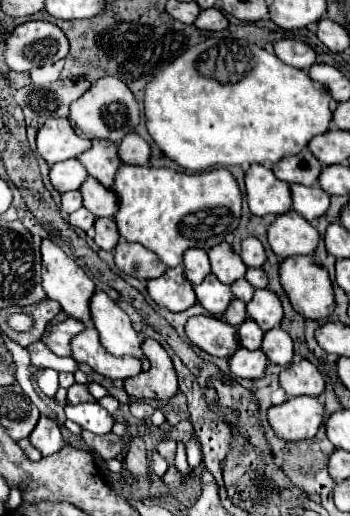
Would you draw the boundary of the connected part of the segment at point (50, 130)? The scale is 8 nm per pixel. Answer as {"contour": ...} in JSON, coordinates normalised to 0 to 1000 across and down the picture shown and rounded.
{"contour":[[[194,229],[131,233],[131,240],[109,252],[103,279],[109,279],[109,298],[143,322],[194,306],[217,306],[263,283],[251,267],[234,267],[211,256]]]}

